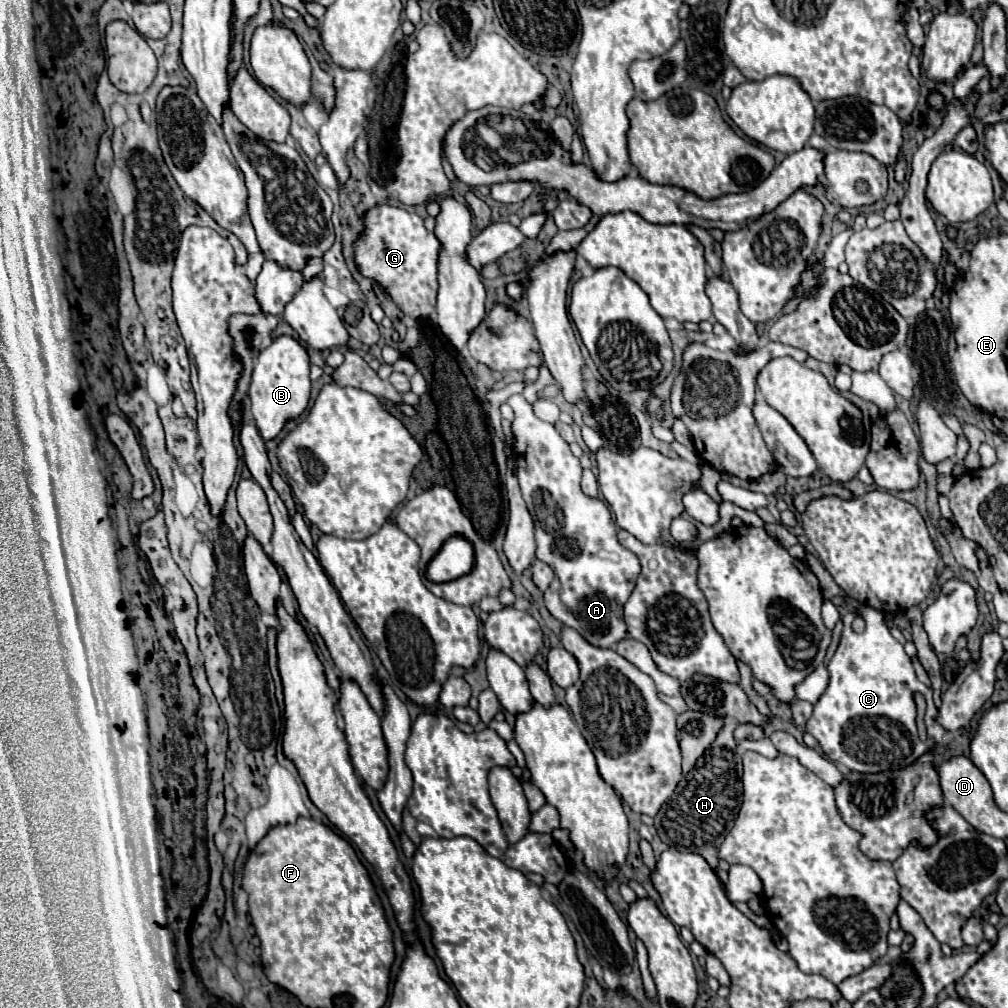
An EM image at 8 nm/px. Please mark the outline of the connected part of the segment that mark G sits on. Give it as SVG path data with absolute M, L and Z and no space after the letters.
M379 205L365 217L365 233L355 243L355 261L359 271L381 283L397 307L415 321L431 319L437 297L437 253L441 243L425 229L423 219L401 207Z

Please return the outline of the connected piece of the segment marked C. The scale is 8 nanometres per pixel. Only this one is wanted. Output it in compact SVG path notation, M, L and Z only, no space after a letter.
M863 607L861 617L865 621L865 631L855 633L851 623L855 613L847 613L843 617L843 635L841 643L829 661L829 687L813 705L813 715L807 719L805 729L815 735L821 743L823 753L839 765L845 765L857 773L881 773L881 771L897 771L915 763L921 755L929 751L927 743L919 741L917 735L917 709L915 709L915 693L923 693L931 697L931 689L917 681L909 655L903 651L903 645L889 633L885 623L885 615L873 607Z

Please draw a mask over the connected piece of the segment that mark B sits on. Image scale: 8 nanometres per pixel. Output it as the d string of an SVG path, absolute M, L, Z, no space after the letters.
M289 335L275 337L271 345L259 353L253 369L251 387L249 387L249 401L251 401L249 409L257 421L263 439L277 437L289 419L299 417L307 409L307 401L311 393L309 367L311 363L309 363L307 347L299 339Z

